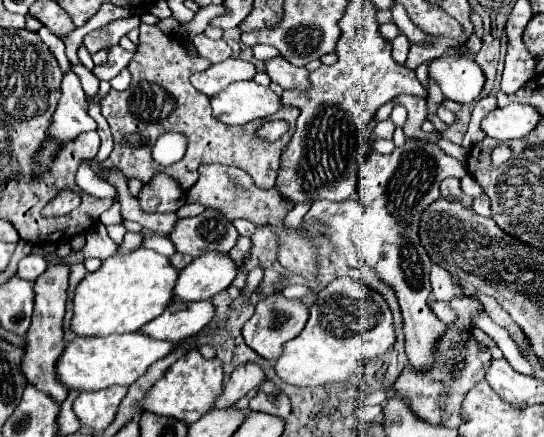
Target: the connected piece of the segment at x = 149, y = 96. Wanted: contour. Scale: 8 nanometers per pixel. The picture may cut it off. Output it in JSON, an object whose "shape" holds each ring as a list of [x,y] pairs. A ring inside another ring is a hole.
{"shape":[[[143,24],[139,28],[141,44],[129,62],[131,70],[131,84],[127,90],[109,90],[109,94],[101,100],[101,114],[111,126],[113,132],[113,152],[101,166],[117,166],[123,170],[127,178],[139,178],[141,182],[151,180],[151,176],[157,172],[153,170],[153,158],[151,148],[155,144],[155,136],[159,136],[163,130],[177,130],[187,136],[187,152],[185,156],[171,164],[165,172],[169,176],[175,176],[183,188],[191,188],[197,182],[197,168],[199,164],[227,164],[227,166],[239,166],[245,170],[253,180],[257,188],[273,188],[275,176],[281,164],[281,150],[285,148],[287,140],[291,138],[289,132],[285,132],[279,140],[269,142],[263,140],[257,130],[261,128],[261,120],[249,122],[245,125],[229,126],[219,122],[211,116],[211,98],[203,92],[195,90],[189,82],[189,78],[195,72],[207,70],[211,66],[211,60],[203,56],[193,56],[191,48],[185,46],[185,42],[175,34],[165,34],[157,26]]]}

